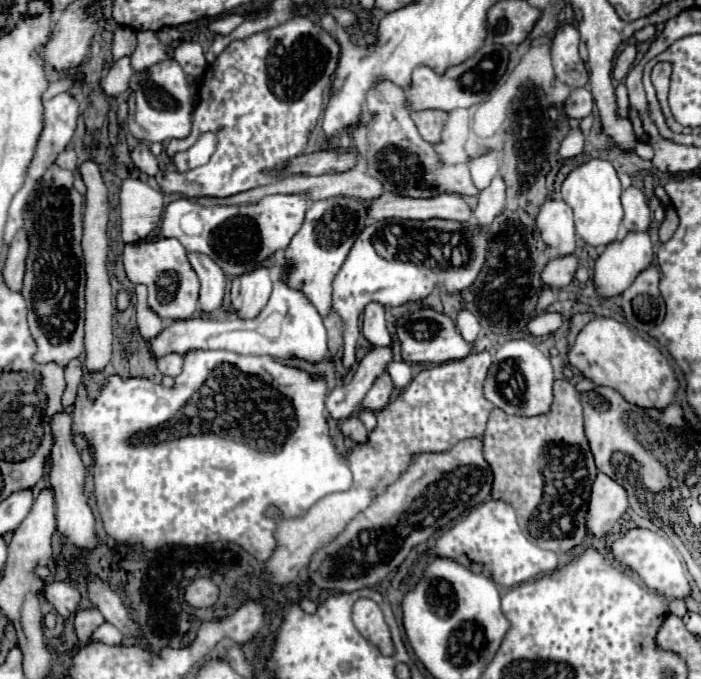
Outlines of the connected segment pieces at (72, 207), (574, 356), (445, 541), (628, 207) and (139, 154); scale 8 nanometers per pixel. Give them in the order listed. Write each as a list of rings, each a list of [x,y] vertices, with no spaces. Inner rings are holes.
[[[58,166],[48,168],[48,174],[36,184],[30,192],[28,202],[24,206],[24,232],[28,236],[28,258],[26,258],[26,276],[22,286],[22,296],[28,308],[28,326],[30,334],[36,340],[36,356],[38,364],[66,364],[72,358],[78,358],[84,350],[84,290],[86,290],[86,276],[84,276],[84,254],[82,254],[82,204],[84,196],[74,188],[74,176],[68,170]]]
[[[596,316],[582,328],[568,352],[568,364],[578,368],[592,382],[618,390],[630,404],[640,408],[660,410],[668,406],[678,388],[674,370],[670,368],[666,356],[654,344],[632,332],[626,324],[608,316]],[[650,390],[654,390],[654,394],[648,398]]]
[[[488,500],[474,508],[468,514],[468,518],[460,520],[456,526],[446,530],[438,538],[436,546],[432,548],[432,554],[452,558],[470,570],[482,572],[502,588],[518,586],[558,568],[558,556],[550,550],[542,550],[528,542],[526,536],[520,532],[516,512],[510,504],[502,500]]]
[[[626,188],[622,190],[622,206],[624,206],[624,226],[626,230],[648,230],[652,210],[646,206],[644,194],[640,188]]]
[[[138,144],[132,152],[130,152],[130,156],[132,156],[132,162],[136,164],[136,168],[140,170],[140,172],[144,172],[144,174],[148,174],[148,176],[154,176],[156,172],[158,172],[158,160],[156,160],[156,156],[150,152],[150,148],[146,146],[146,144]]]

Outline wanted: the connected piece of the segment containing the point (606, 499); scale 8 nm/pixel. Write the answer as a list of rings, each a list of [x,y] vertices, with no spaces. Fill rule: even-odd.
[[[598,474],[592,488],[594,490],[588,504],[588,534],[602,540],[626,514],[628,498],[626,490],[606,474]]]

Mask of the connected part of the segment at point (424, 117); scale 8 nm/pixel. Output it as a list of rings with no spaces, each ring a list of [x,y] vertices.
[[[424,110],[424,112],[412,112],[412,120],[420,132],[420,136],[426,142],[438,142],[440,140],[440,130],[446,120],[446,112],[440,110]]]

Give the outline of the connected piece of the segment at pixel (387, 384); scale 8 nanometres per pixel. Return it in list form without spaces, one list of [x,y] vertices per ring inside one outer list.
[[[384,372],[384,376],[380,376],[380,380],[376,380],[376,384],[372,384],[372,388],[368,390],[368,394],[362,400],[362,406],[370,408],[370,410],[380,410],[390,402],[390,396],[394,392],[394,382],[390,378],[388,372]]]

